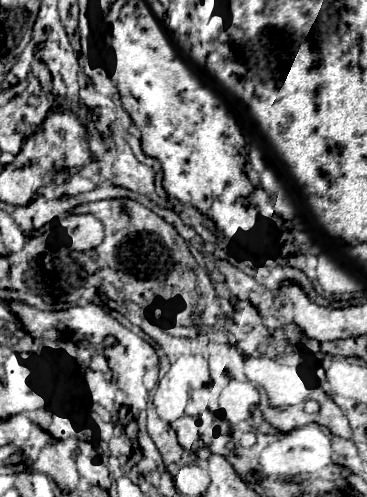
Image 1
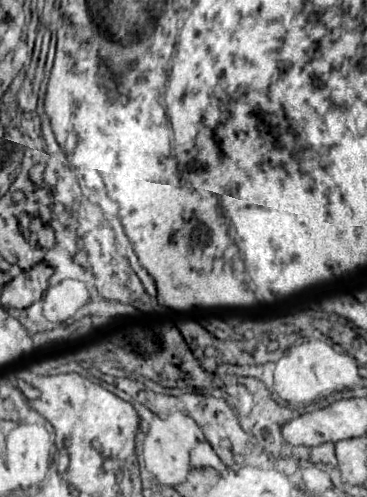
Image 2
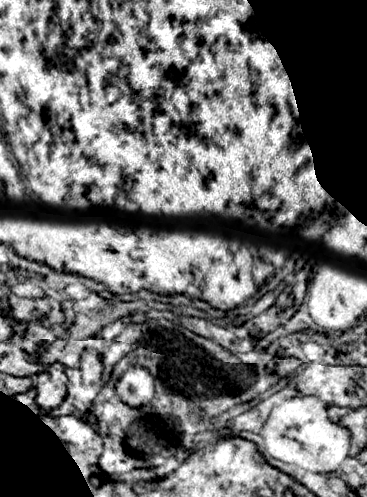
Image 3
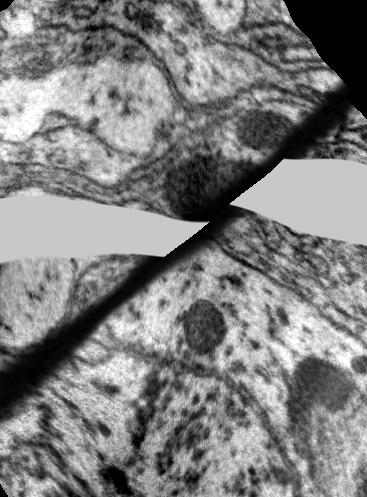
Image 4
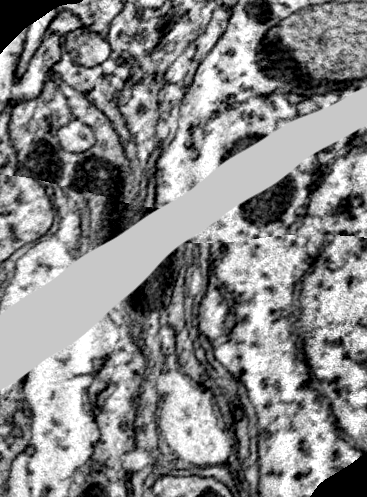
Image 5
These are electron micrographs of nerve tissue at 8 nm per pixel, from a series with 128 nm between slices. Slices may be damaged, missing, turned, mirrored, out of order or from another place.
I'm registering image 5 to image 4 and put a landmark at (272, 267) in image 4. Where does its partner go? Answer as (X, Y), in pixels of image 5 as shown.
(180, 93)

